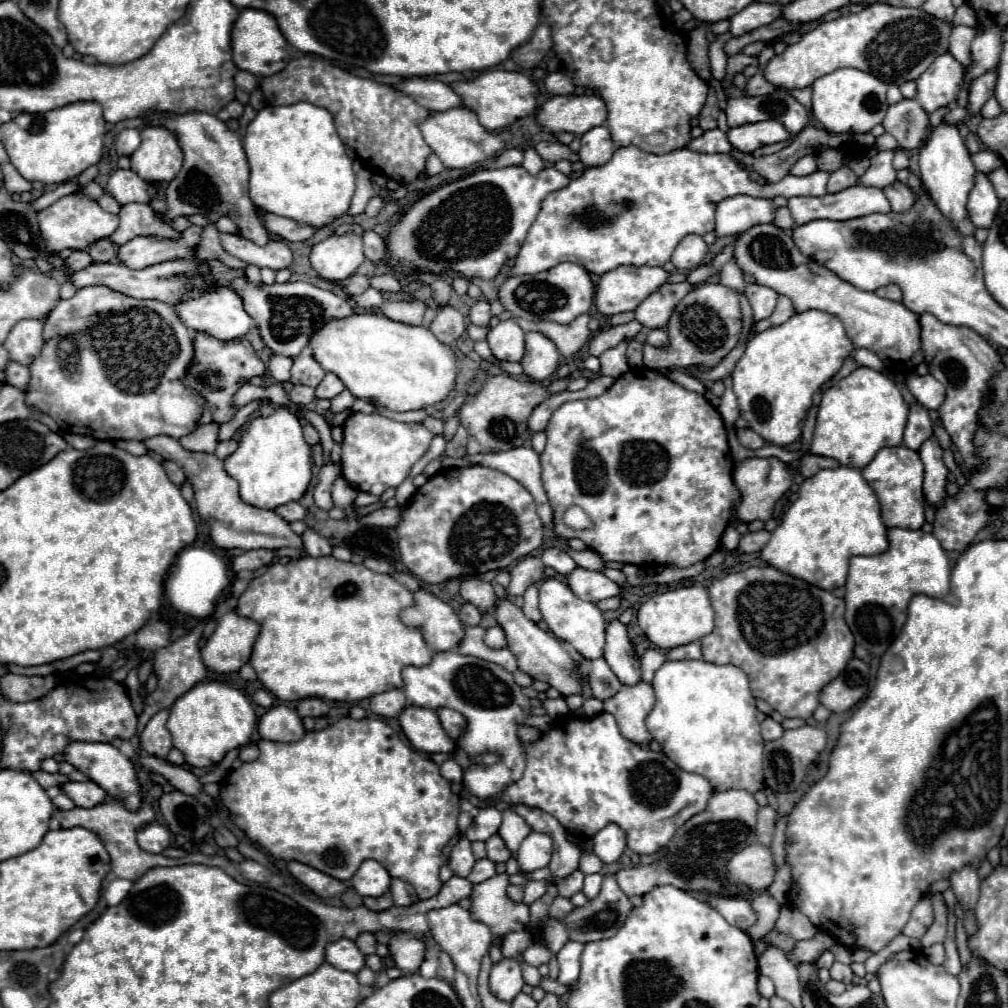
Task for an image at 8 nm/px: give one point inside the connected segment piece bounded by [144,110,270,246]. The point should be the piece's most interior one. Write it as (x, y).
(214, 178)

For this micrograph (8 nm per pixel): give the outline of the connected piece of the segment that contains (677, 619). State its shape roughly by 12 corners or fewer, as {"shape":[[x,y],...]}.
{"shape":[[684,586],[640,606],[638,624],[658,648],[714,628],[708,590]]}

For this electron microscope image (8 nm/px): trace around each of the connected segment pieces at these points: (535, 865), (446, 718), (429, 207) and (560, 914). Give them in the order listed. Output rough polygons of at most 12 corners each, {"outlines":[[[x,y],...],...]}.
{"outlines":[[[530,832],[518,850],[522,872],[548,866],[552,838]],[[452,708],[436,710],[442,728],[456,740],[466,726],[464,716]],[[556,168],[478,170],[392,224],[388,266],[494,278]],[[556,898],[550,906],[552,918],[564,918],[574,910],[568,898]]]}

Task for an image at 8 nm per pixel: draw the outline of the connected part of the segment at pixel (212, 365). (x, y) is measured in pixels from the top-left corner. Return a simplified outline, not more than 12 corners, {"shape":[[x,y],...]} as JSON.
{"shape":[[194,332],[184,384],[214,422],[234,418],[236,390],[266,366],[248,340]]}

